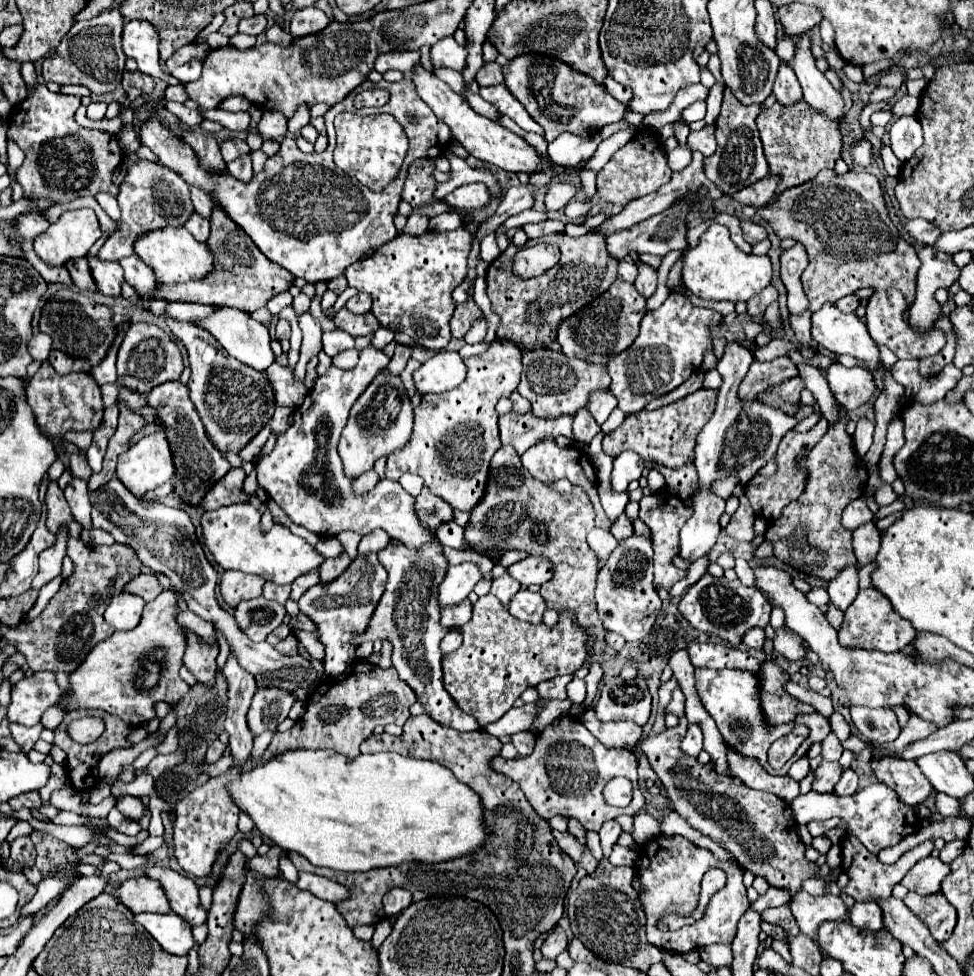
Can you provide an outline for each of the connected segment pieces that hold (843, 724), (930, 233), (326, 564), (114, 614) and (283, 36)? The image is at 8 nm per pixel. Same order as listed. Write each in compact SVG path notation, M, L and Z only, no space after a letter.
M834 712L831 717L829 717L829 723L831 723L831 731L843 741L845 737L851 735L851 729L849 729L849 723L843 719L841 713Z
M923 219L907 221L903 227L921 245L933 245L939 239L939 235L941 235L941 231L937 227L931 229L931 223L929 221L923 221Z
M341 553L339 557L333 557L333 559L325 559L321 563L321 581L327 583L327 581L333 581L335 577L339 577L347 567L349 567L351 559L347 553Z
M119 593L111 599L107 611L105 611L105 619L107 623L111 623L115 629L135 629L141 613L143 613L145 601L137 595L131 593Z
M274 23L265 31L266 38L269 42L277 43L283 46L289 46L293 41L290 33L285 32L280 24Z

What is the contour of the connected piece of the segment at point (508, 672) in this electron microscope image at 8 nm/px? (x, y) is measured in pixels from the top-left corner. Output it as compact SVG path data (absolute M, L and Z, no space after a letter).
M495 595L479 597L473 603L473 617L471 621L461 627L463 631L463 643L461 647L443 657L443 685L453 697L453 701L459 705L461 711L473 715L481 727L499 721L505 713L501 713L501 705L513 707L515 699L529 687L539 685L541 681L553 679L557 675L571 675L585 663L585 629L577 623L577 617L573 611L561 611L559 613L559 625L547 627L547 625L529 625L527 621L517 621L513 615L507 613L505 605L497 601Z

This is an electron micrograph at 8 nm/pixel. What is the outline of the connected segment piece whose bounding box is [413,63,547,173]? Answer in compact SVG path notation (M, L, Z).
M417 63L415 69L413 69L413 83L415 83L415 87L417 87L419 97L433 109L433 113L435 113L441 121L445 121L445 123L451 127L455 139L457 139L473 157L481 159L483 163L495 165L497 169L503 169L503 171L507 171L507 173L519 173L519 171L533 173L533 171L537 171L537 169L545 169L545 167L547 167L547 161L543 161L543 159L539 157L539 153L537 153L531 145L527 145L519 135L511 133L509 129L501 127L501 125L495 123L495 121L489 121L487 117L475 113L475 111L471 109L471 105L469 105L465 99L461 99L461 95L457 95L447 83L443 83L433 71L427 71L421 63Z

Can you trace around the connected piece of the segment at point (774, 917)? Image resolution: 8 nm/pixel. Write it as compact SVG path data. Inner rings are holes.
M789 904L777 907L777 909L765 909L761 913L761 919L767 921L767 923L771 923L771 925L783 927L789 935L797 935L799 933L799 927L797 927L791 911L789 911Z

